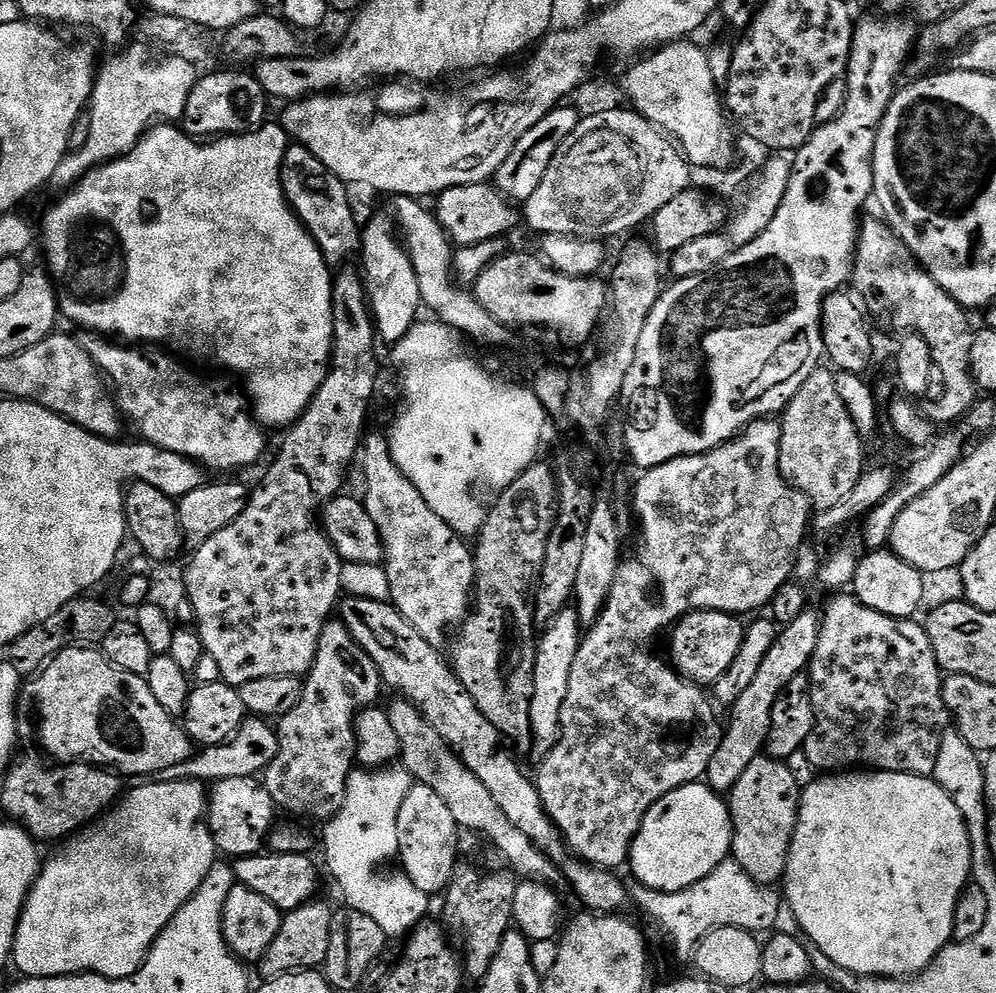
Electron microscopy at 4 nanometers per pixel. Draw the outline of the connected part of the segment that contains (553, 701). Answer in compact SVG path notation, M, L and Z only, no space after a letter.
M569 606L561 610L547 627L543 629L536 645L536 661L534 662L534 694L531 698L530 724L532 726L532 742L530 752L542 761L554 750L560 741L562 730L562 706L566 703L566 693L570 690L570 670L574 667L574 658L580 649L582 625L575 607Z

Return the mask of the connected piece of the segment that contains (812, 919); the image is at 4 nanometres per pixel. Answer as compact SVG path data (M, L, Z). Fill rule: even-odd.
M844 770L839 774L824 774L800 793L800 817L794 830L794 838L788 855L788 865L782 881L782 896L792 907L803 935L820 947L819 951L838 966L859 976L915 976L936 957L952 940L954 910L961 892L972 875L970 838L967 837L966 822L954 800L926 776L911 776L905 772L877 772L875 770Z

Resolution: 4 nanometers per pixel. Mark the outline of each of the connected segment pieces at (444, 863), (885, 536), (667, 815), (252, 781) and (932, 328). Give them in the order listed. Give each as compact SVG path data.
M413 783L410 794L406 794L402 802L402 810L398 810L398 864L404 867L401 868L403 875L408 876L418 890L440 894L447 889L456 872L460 835L462 829L454 822L450 806L446 806L430 786Z
M944 430L941 434L933 435L932 443L927 445L926 451L908 468L908 473L901 475L896 481L896 487L891 495L873 509L872 512L864 516L862 525L864 525L864 537L862 543L865 549L880 550L891 541L892 531L894 530L894 522L898 522L898 514L902 514L902 510L906 510L906 506L910 506L910 502L914 502L914 498L918 498L922 494L926 494L926 490L930 490L930 486L938 486L938 482L942 482L942 478L946 478L946 474L950 474L950 470L955 464L960 463L966 455L966 447L964 448L964 436L960 432L952 432L956 430Z
M707 783L687 784L654 802L632 843L630 869L639 883L659 892L677 892L694 886L732 851L730 804Z
M234 777L215 781L208 796L208 829L217 849L231 858L255 856L269 843L278 809L257 777Z
M866 220L858 228L851 283L856 284L855 291L862 297L869 313L881 312L894 327L926 338L930 356L932 352L931 363L942 370L944 379L944 397L935 401L933 408L936 409L930 416L937 425L955 425L952 423L956 419L957 423L967 413L978 396L968 366L974 335L974 327L968 321L969 313L920 266L919 260L889 225L887 228L880 220Z

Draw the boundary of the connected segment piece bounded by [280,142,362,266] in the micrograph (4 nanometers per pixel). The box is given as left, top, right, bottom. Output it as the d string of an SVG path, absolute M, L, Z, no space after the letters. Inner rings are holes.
M289 143L280 167L280 180L296 214L316 239L329 265L343 265L347 256L357 255L362 244L362 228L356 225L356 212L348 197L349 185L339 180L319 158L302 144Z

